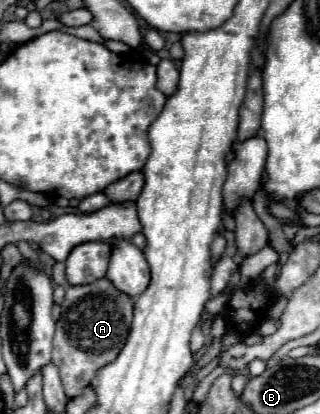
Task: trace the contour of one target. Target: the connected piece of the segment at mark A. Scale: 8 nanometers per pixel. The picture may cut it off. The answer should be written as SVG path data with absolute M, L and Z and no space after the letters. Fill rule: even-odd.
M105 280L87 286L69 286L61 304L61 318L53 338L53 364L59 368L67 398L79 396L97 370L113 362L127 342L133 320L133 300Z

